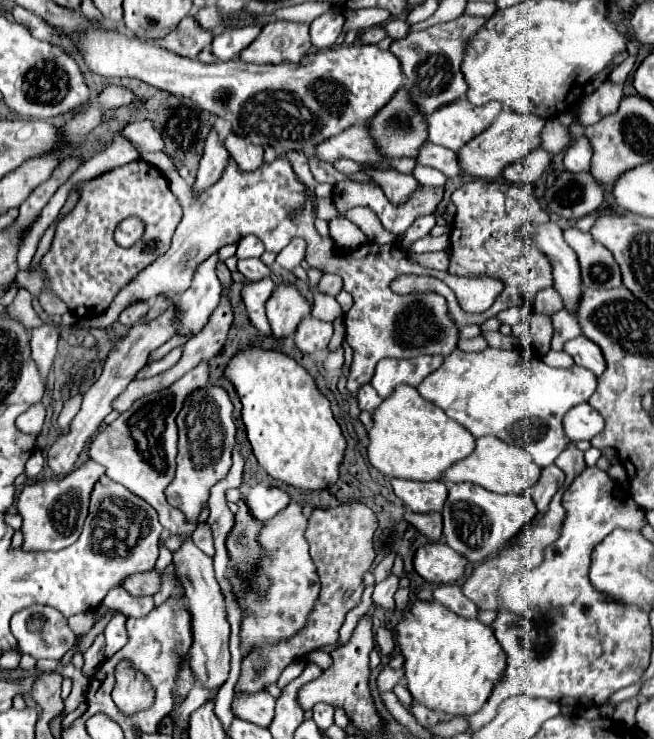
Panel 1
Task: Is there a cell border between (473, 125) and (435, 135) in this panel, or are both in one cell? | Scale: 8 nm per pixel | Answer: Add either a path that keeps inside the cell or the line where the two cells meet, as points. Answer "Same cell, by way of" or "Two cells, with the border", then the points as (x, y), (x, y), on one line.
Same cell, by way of (454, 129)

